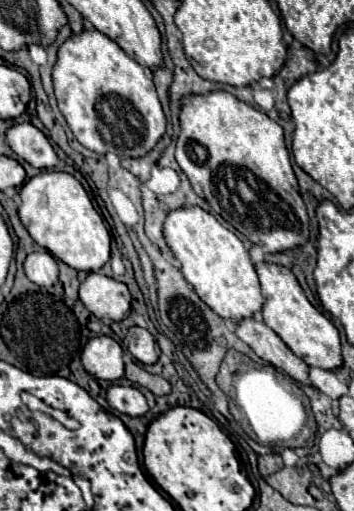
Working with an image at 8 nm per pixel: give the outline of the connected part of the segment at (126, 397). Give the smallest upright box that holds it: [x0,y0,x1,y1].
[107,385,149,417]

